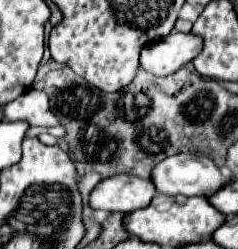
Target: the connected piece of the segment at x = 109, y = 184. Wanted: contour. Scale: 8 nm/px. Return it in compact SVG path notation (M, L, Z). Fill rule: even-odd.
M138 176L106 178L90 194L90 206L108 212L134 212L150 206L156 194L154 182Z

